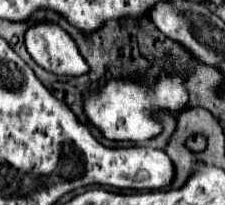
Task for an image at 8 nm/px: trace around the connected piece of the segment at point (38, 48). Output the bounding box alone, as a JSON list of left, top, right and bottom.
[25,21,89,77]

